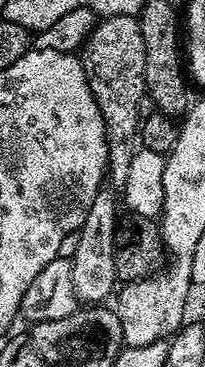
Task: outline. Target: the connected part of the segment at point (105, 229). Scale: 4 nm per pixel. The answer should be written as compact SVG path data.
M106 190L99 191L96 202L92 202L88 210L88 218L84 218L81 228L77 231L76 254L69 257L75 298L86 306L101 305L109 301L108 298L110 296L111 299L118 280L114 261L114 231L118 228L120 211L118 212L109 194L111 195Z

